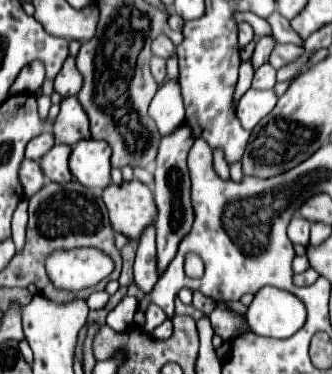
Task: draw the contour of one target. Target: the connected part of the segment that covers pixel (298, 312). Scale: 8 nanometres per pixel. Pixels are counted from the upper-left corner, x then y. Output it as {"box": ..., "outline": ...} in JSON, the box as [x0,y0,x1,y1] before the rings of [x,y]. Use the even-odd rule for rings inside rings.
{"box":[246,287,306,339],"outline":[[[262,287],[246,311],[252,333],[272,339],[288,339],[306,323],[306,307],[294,293],[278,287]]]}

